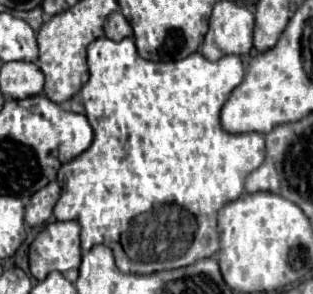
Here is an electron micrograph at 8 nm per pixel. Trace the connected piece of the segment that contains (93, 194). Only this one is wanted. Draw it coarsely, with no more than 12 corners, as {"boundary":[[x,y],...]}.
{"boundary":[[87,47],[57,221],[123,273],[213,257],[265,159],[237,55]]}

